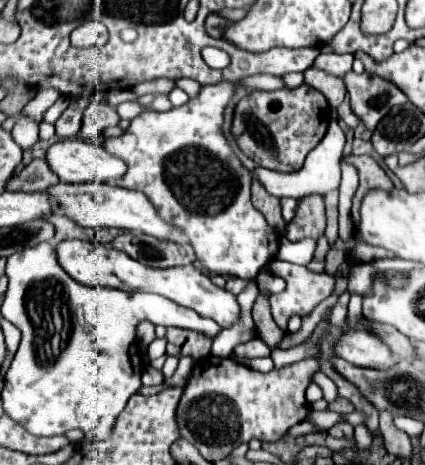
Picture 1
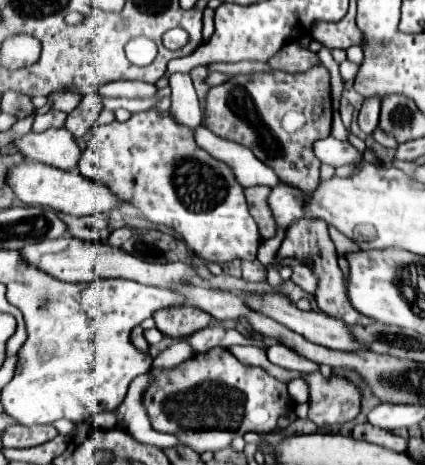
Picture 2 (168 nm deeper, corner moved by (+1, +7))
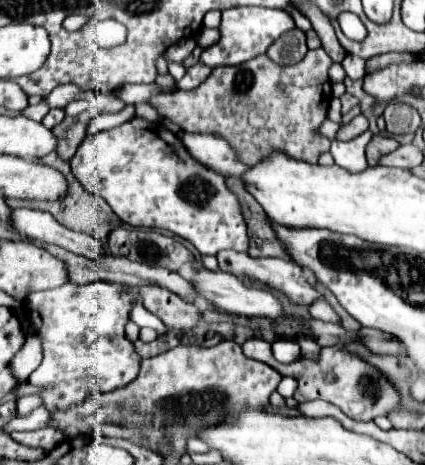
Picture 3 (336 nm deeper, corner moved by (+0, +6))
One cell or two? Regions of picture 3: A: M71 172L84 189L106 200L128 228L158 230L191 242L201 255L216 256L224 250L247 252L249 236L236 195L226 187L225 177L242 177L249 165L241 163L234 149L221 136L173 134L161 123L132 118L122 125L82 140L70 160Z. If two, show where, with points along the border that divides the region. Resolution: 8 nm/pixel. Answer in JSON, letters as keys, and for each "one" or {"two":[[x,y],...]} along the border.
{"A":{"two":[[179,135],[178,139],[196,160],[218,171],[224,177]]}}

